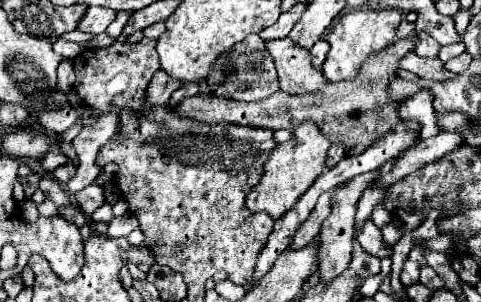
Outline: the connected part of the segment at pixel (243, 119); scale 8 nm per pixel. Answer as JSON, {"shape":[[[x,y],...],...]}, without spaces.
{"shape":[[[398,39],[396,43],[388,45],[388,49],[382,49],[380,53],[372,53],[368,61],[364,61],[364,69],[360,69],[360,77],[356,81],[338,81],[328,83],[326,89],[318,93],[306,93],[306,95],[290,95],[284,91],[276,91],[264,101],[256,103],[242,103],[242,101],[228,101],[226,97],[216,97],[212,93],[202,93],[198,97],[184,99],[176,111],[182,117],[190,117],[202,123],[236,123],[236,125],[250,125],[250,127],[262,127],[262,129],[296,129],[306,119],[314,119],[320,127],[320,131],[332,141],[346,145],[346,153],[354,155],[358,151],[368,149],[372,141],[392,127],[400,123],[398,117],[398,105],[388,99],[388,85],[394,79],[394,69],[398,67],[398,61],[412,51],[416,45],[414,39]]]}

